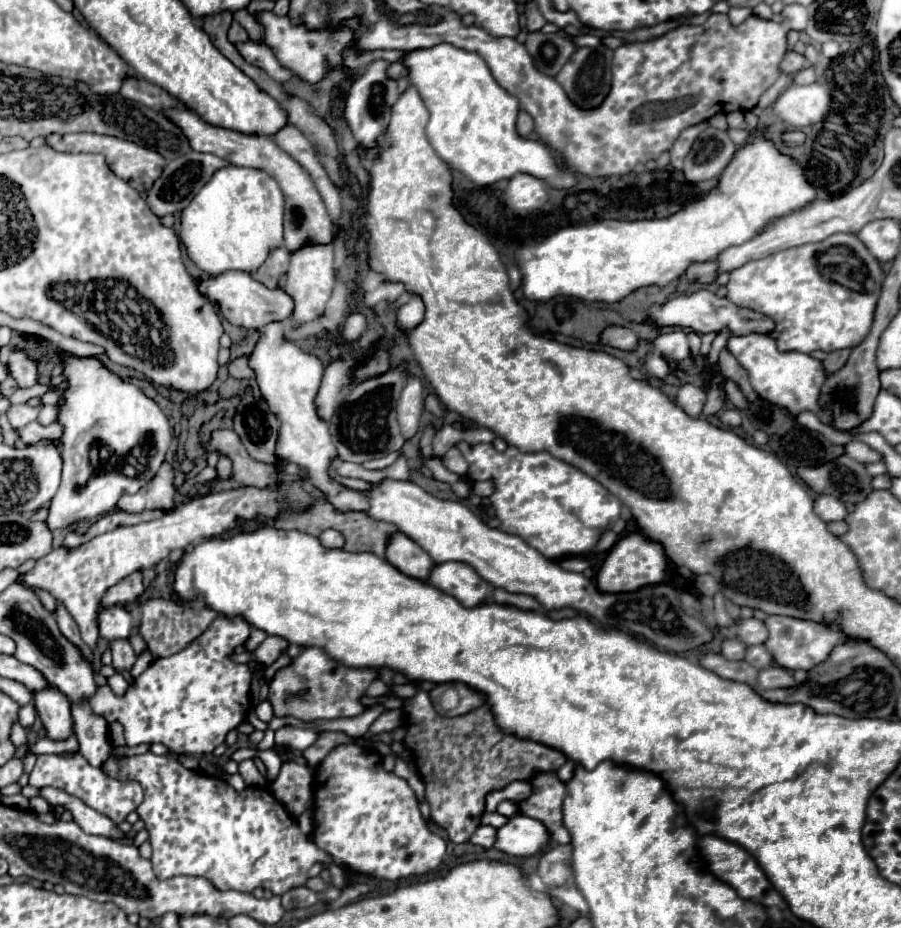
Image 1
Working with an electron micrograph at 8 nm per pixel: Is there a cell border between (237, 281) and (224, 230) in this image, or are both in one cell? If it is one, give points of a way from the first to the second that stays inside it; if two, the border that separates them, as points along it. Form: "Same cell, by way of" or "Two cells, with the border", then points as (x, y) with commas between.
Two cells, with the border (209, 276), (218, 277), (220, 276), (220, 274), (225, 274), (229, 271), (242, 271), (254, 275)

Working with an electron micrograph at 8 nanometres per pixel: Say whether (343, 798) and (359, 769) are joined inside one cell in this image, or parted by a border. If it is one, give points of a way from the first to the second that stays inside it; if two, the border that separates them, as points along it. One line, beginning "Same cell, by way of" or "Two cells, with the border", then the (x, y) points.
Same cell, by way of (350, 799)

